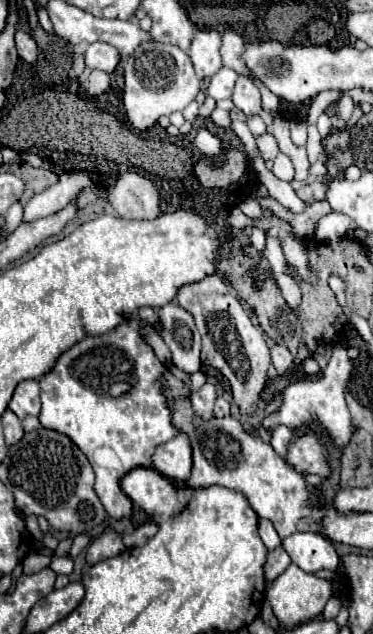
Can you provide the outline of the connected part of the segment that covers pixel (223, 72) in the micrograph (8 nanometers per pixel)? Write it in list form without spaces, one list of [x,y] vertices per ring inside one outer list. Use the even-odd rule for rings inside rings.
[[[221,67],[221,69],[211,77],[211,83],[209,83],[207,93],[209,93],[213,99],[217,99],[217,101],[229,99],[231,93],[233,93],[233,85],[235,85],[237,77],[239,77],[239,75],[237,75],[233,69]]]

